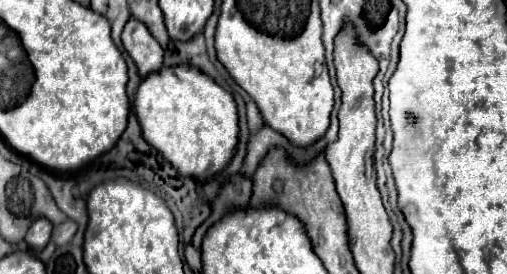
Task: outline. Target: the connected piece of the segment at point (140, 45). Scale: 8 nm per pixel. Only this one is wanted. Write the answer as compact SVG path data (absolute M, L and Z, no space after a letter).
M131 16L123 28L121 40L123 40L123 48L137 64L141 76L157 72L163 66L161 46L157 44L157 40L151 36L151 32L141 20Z

